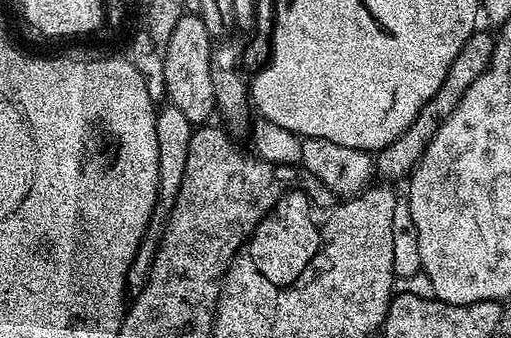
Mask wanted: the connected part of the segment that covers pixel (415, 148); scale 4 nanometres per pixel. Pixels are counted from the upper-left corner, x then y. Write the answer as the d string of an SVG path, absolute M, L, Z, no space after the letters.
M474 31L473 36L467 38L467 42L463 42L463 50L459 50L459 54L455 54L455 62L451 62L451 70L447 70L447 78L443 78L443 86L439 86L439 90L435 90L435 94L423 106L421 113L409 122L409 129L402 136L396 137L393 143L376 153L376 167L379 169L380 175L382 172L386 176L382 176L386 181L397 182L393 180L401 179L404 181L413 175L431 138L435 138L439 126L443 126L443 122L447 122L447 118L451 118L451 114L459 106L463 94L467 94L467 90L471 90L471 82L475 82L475 78L479 78L489 68L495 40L492 35L489 37L487 33L481 31Z

